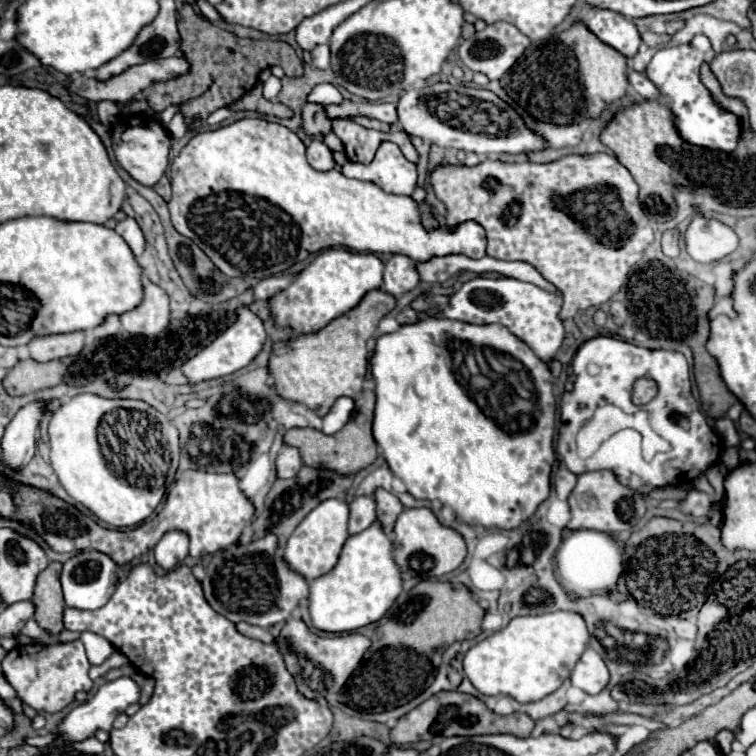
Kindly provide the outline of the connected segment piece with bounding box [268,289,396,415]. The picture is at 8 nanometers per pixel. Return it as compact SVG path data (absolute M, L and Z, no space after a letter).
M372 289L370 293L366 293L358 307L334 319L322 331L302 335L286 343L274 343L268 369L274 377L278 395L288 401L304 403L310 409L318 411L318 415L326 415L338 397L358 395L362 391L362 383L368 371L366 343L374 337L380 319L386 317L394 307L394 295L382 289Z

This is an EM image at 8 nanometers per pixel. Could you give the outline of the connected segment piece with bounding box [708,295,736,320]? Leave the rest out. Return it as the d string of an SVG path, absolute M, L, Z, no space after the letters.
M731 295L715 299L715 304L709 312L708 316L710 320L713 320L722 313L730 316L731 318L736 317L736 312L733 309L733 300Z

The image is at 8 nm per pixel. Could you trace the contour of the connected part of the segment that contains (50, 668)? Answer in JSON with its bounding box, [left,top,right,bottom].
[2,640,92,713]

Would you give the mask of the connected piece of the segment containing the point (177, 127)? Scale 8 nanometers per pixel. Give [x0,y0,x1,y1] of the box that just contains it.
[166,111,188,139]

